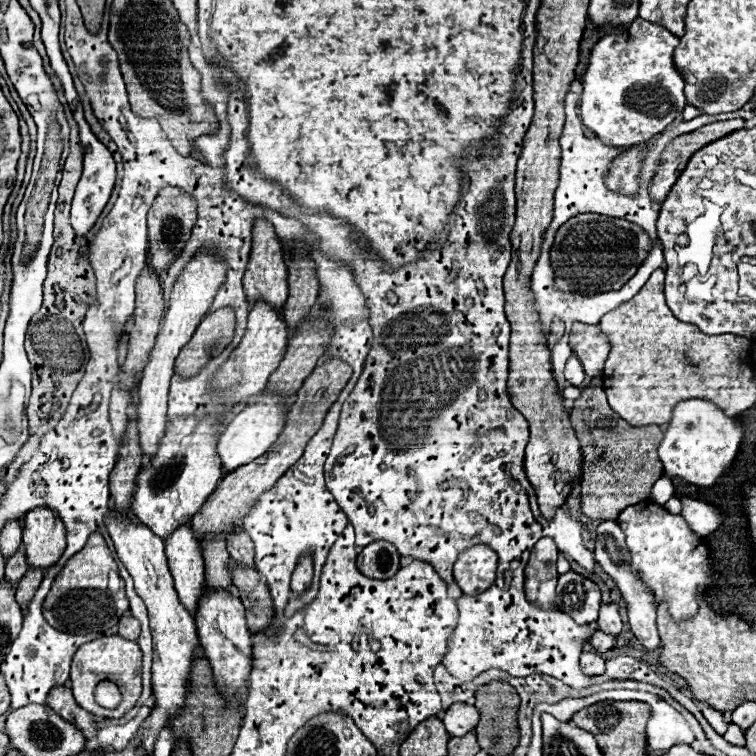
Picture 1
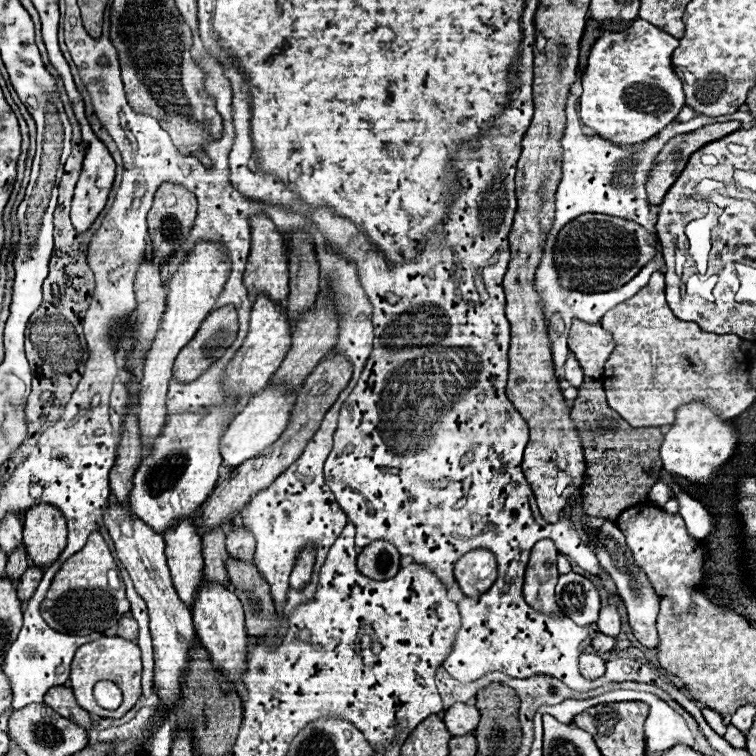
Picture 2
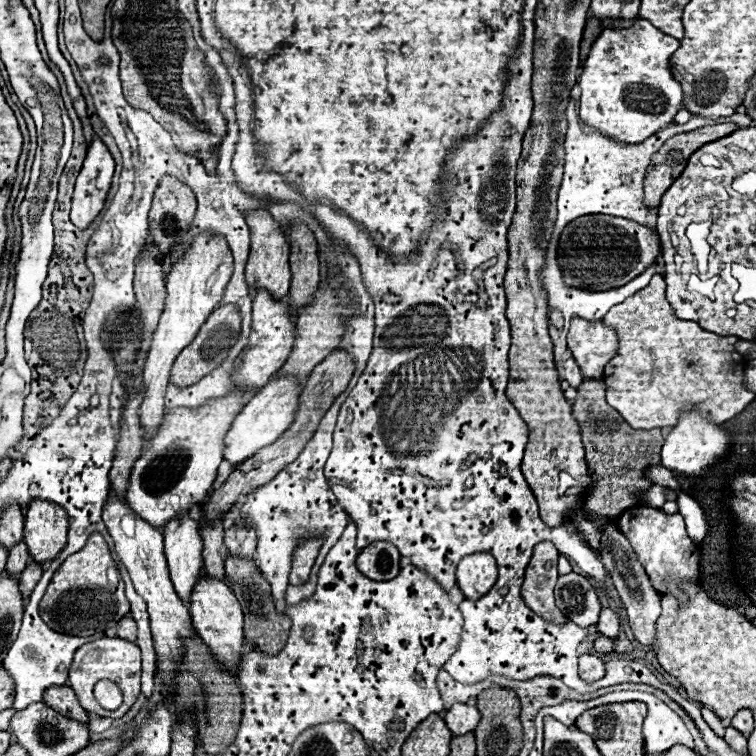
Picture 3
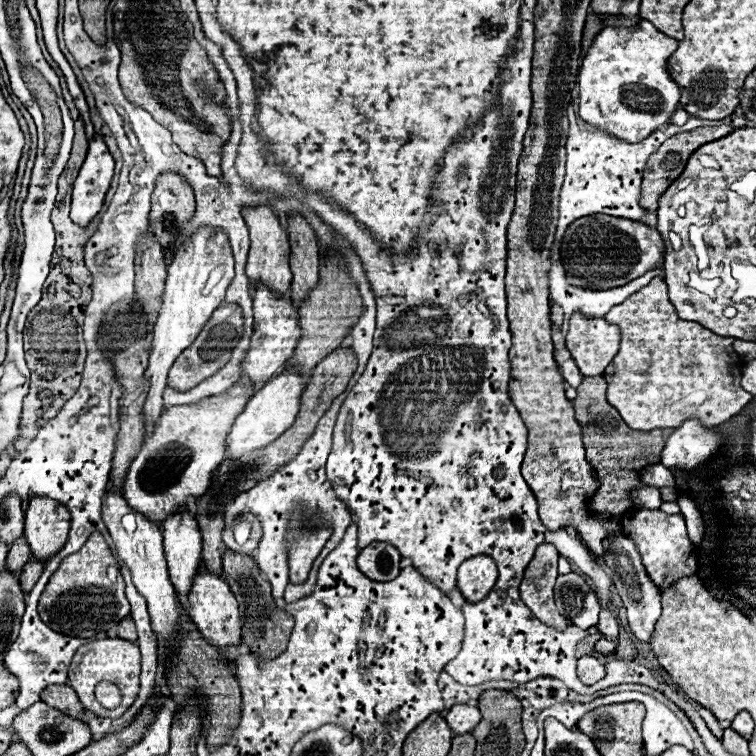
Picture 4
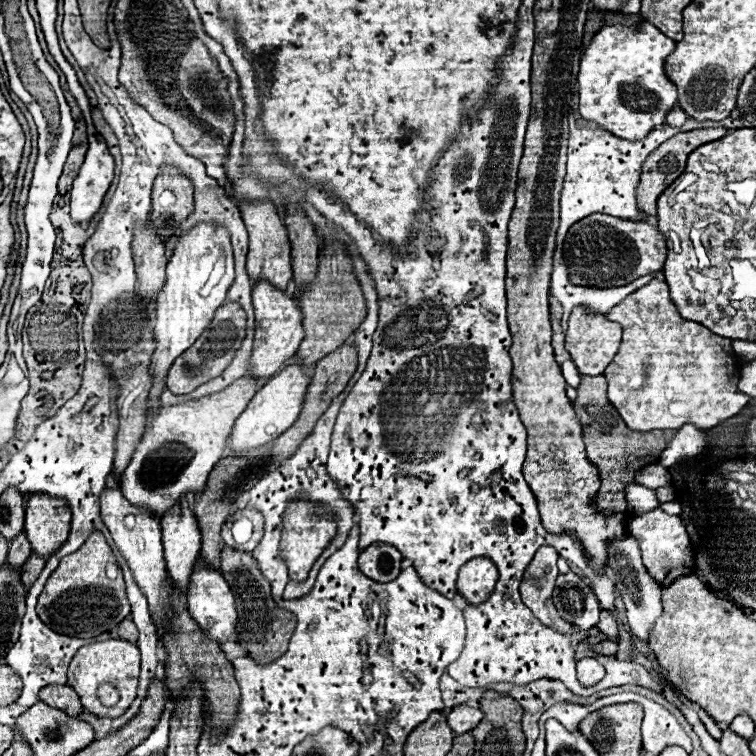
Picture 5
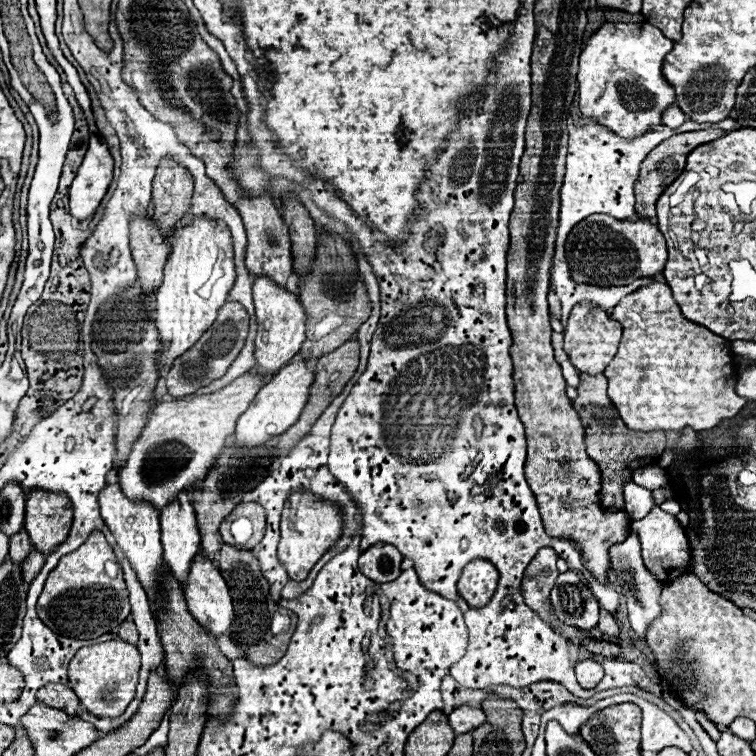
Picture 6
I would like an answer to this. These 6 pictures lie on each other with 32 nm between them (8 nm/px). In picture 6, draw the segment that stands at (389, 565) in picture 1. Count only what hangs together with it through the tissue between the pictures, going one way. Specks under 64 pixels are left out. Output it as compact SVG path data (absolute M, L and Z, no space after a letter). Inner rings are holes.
M372 544L368 550L360 554L358 566L360 570L374 582L392 582L400 576L402 554L388 544Z

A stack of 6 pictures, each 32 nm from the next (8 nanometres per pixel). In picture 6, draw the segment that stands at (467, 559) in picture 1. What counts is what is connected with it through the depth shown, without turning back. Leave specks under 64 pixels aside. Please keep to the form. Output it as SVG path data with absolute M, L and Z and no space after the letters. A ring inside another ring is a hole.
M472 560L464 566L460 578L458 578L458 594L472 606L480 608L488 604L496 590L498 582L498 570L488 560Z

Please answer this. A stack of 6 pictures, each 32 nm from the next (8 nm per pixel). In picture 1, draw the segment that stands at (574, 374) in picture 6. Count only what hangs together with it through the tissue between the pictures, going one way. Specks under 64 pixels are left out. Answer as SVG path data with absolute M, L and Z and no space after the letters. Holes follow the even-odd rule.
M572 356L568 362L566 362L566 380L572 384L572 386L582 386L582 382L586 380L586 374L584 374L584 368L580 364L580 360L576 356Z

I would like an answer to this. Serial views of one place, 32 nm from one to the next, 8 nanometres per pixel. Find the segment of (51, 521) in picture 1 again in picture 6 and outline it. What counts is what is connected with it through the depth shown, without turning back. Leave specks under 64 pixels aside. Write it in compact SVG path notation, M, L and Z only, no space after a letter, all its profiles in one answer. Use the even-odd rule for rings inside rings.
M34 490L28 496L24 528L38 552L50 554L54 548L58 548L68 538L70 526L72 504L68 498L40 490Z

